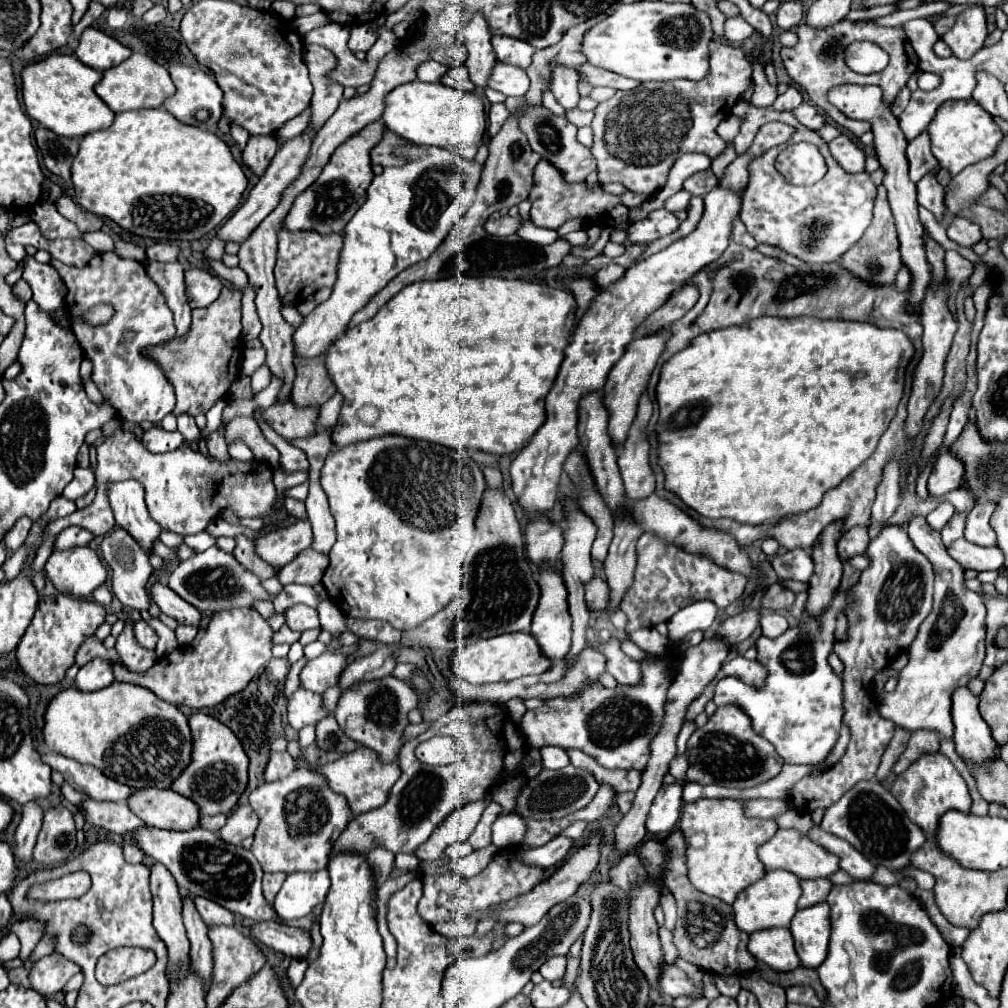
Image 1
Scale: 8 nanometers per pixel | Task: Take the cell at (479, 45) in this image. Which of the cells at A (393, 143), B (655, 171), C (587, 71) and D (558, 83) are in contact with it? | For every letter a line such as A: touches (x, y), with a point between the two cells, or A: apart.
A: apart
B: apart
C: apart
D: apart

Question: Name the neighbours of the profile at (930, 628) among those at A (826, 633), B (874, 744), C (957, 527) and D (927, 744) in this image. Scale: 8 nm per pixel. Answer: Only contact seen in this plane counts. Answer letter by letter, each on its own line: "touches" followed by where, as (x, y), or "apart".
A: apart
B: touches (934, 582)
C: touches (942, 540)
D: touches (928, 730)

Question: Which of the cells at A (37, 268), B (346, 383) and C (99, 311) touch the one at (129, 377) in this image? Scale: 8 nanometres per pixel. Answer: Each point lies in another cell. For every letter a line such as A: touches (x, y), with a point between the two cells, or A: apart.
A: touches (63, 282)
B: apart
C: touches (94, 306)

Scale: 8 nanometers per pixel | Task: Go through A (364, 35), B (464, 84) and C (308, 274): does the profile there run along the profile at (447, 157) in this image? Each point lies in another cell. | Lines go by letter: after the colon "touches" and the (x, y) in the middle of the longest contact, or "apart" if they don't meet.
A: apart
B: apart
C: touches (338, 260)

